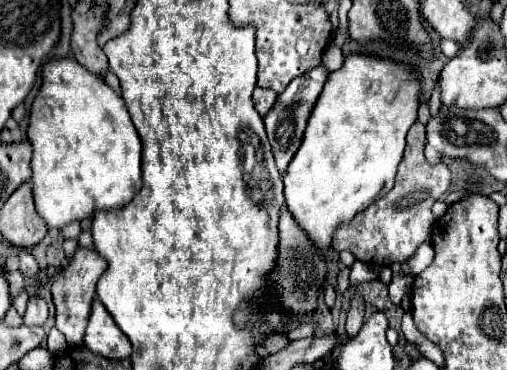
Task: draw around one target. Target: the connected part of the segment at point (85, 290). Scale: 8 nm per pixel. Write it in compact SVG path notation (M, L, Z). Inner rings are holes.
M78 248L74 258L70 260L70 266L64 272L60 272L60 276L52 284L52 298L56 306L56 328L62 330L68 346L82 346L86 322L92 310L92 300L96 296L96 282L100 274L106 270L106 266L108 266L106 260L98 252Z

